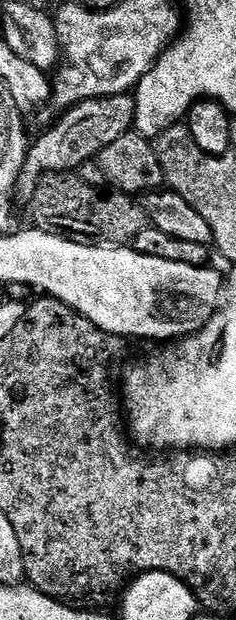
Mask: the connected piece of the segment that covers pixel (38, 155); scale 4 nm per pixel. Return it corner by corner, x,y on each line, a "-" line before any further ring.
133,93
113,94
107,98
93,98
84,100
69,107
66,114
51,130
40,135
38,139
29,143
26,151
26,163
22,174
18,178
17,193
29,200
34,197
34,189
40,179
46,174
65,174
77,171
85,162
97,159
108,144
112,144
120,136
131,133
136,104

